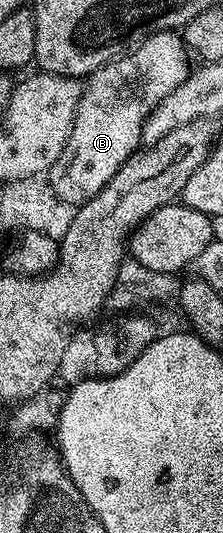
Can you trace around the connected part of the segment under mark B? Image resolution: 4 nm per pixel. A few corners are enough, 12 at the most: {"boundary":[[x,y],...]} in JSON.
{"boundary":[[176,32],[88,74],[51,166],[62,201],[94,197],[146,117],[189,76]]}

